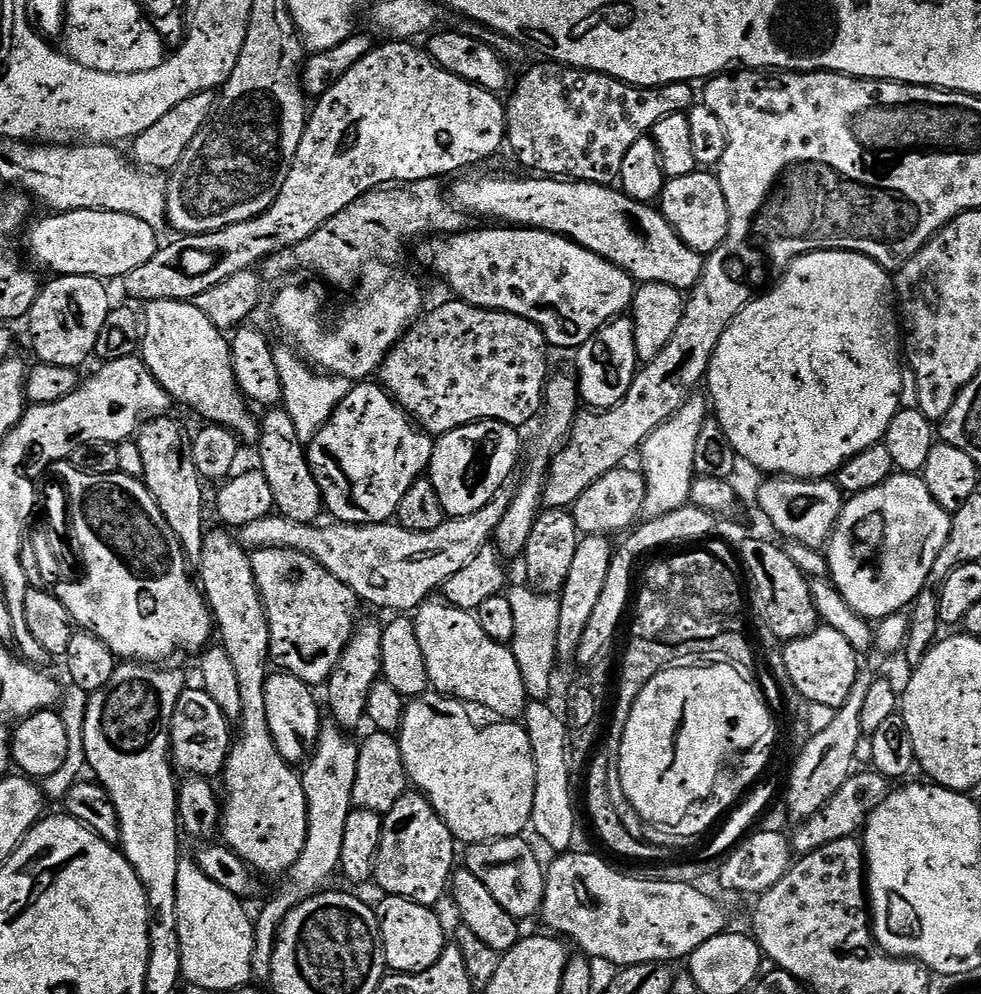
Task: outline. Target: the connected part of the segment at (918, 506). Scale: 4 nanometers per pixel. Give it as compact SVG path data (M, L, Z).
M893 474L874 490L857 492L844 501L844 509L826 545L830 582L849 606L869 622L879 622L895 612L904 612L907 604L930 584L932 567L950 538L952 518L930 494L926 482L916 474Z

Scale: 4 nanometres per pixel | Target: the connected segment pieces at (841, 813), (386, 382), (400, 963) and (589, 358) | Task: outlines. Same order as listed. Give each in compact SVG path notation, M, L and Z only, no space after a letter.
M875 770L867 771L857 771L849 776L842 786L842 790L838 790L838 794L834 794L834 798L830 798L830 802L826 802L826 806L822 806L822 810L818 810L818 814L799 821L795 825L796 833L791 833L790 843L792 851L797 857L810 854L830 842L855 837L863 829L870 813L888 797L890 791L889 781L885 780L879 772Z
M448 298L445 304L440 304L436 309L425 311L420 319L405 332L395 346L388 352L388 357L382 362L378 373L379 383L399 404L403 412L407 412L419 427L423 428L429 436L439 438L445 436L450 430L458 430L467 424L476 424L480 420L497 420L503 424L510 424L513 428L523 429L523 424L528 424L532 419L539 417L544 403L544 385L550 379L548 372L548 352L550 345L544 339L542 330L534 322L530 322L521 316L515 316L509 312L495 312L493 308L476 308L473 304L467 304L459 298Z
M384 896L378 904L380 937L384 947L384 963L393 973L427 972L444 952L444 924L433 909L401 896Z
M617 318L609 320L602 330L592 337L575 353L576 372L580 399L589 409L603 410L612 408L630 390L632 380L638 371L636 343L634 342L634 326L631 319Z

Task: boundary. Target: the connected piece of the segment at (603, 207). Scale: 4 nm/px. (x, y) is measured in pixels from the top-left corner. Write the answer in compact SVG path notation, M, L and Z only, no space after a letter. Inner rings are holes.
M520 176L460 180L450 188L450 196L455 207L469 217L485 216L488 222L517 228L540 228L565 236L606 258L628 273L633 281L674 286L683 293L700 281L705 257L682 242L659 207L640 204L606 184L582 184L563 178L528 179L532 180L523 180Z

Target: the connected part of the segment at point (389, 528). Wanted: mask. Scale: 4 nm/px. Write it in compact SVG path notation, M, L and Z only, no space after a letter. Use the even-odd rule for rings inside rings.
M502 487L482 510L463 518L445 519L438 530L429 532L406 530L395 522L302 524L273 514L239 528L238 539L245 550L289 548L304 552L334 574L338 582L350 586L363 603L365 600L376 608L389 608L392 614L408 614L425 603L435 588L436 591L443 589L447 580L458 574L458 570L495 537L498 522L502 522L502 514L506 514L512 501L512 493L511 487Z

